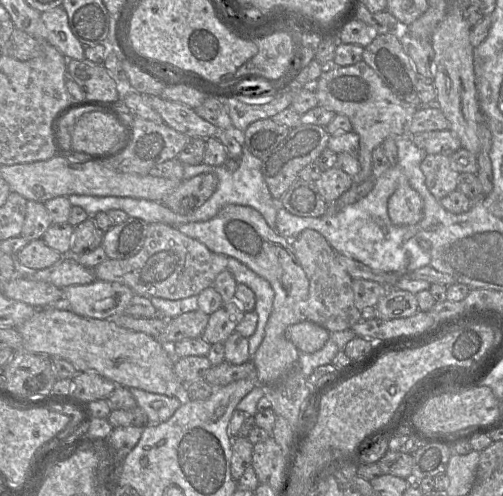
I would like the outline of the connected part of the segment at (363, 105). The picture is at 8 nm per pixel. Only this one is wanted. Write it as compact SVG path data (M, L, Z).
M363 60L349 66L326 66L317 81L315 93L319 106L347 116L352 131L359 136L360 171L353 177L353 182L356 183L364 182L372 176L373 150L382 145L387 137L404 135L409 121L418 109L403 105Z

